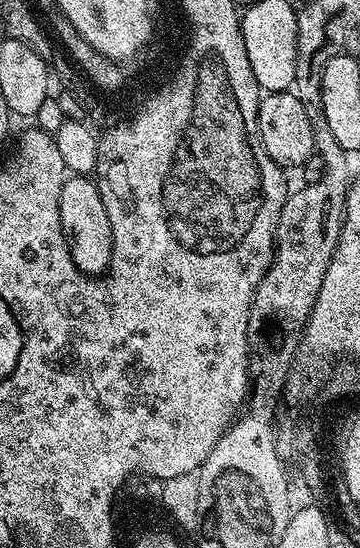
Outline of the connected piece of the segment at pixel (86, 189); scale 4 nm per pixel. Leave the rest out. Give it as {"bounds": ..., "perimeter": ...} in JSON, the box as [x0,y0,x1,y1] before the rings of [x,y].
{"bounds":[59,174,113,277],"perimeter":[[[68,174],[61,185],[59,212],[61,229],[69,253],[73,257],[73,265],[77,265],[77,269],[83,275],[98,277],[104,274],[111,264],[113,229],[109,203],[99,191],[99,183],[85,175]]]}

